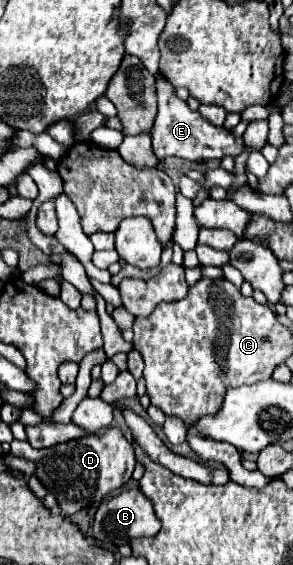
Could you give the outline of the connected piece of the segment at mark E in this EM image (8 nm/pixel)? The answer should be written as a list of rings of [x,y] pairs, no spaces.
[[[156,75],[158,87],[158,115],[152,127],[154,155],[164,157],[184,157],[184,159],[222,159],[224,155],[238,155],[244,149],[242,137],[234,137],[224,127],[210,125],[198,111],[190,111],[186,101],[180,101],[174,95],[174,87],[162,77]]]

